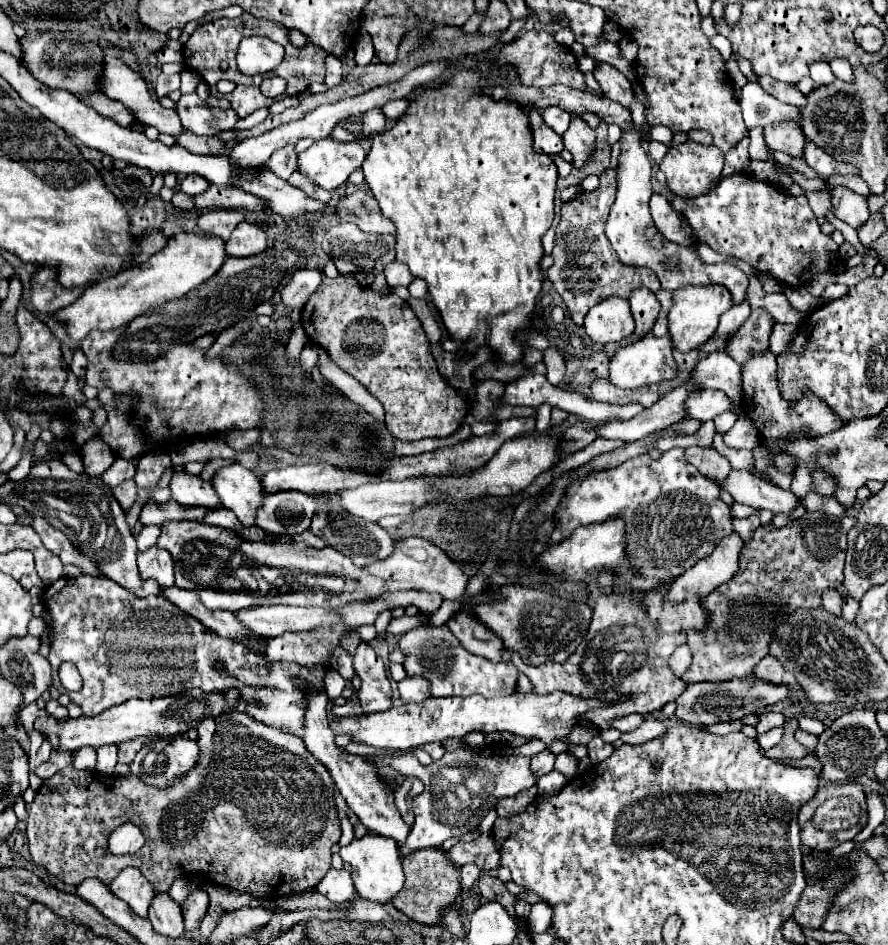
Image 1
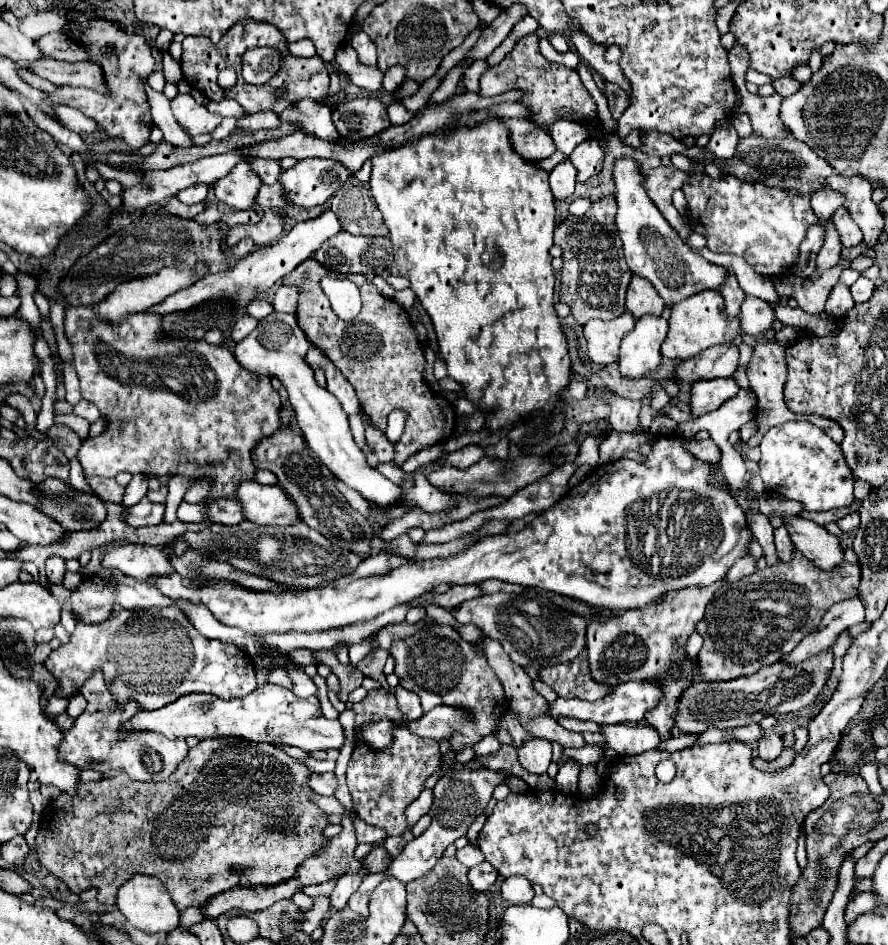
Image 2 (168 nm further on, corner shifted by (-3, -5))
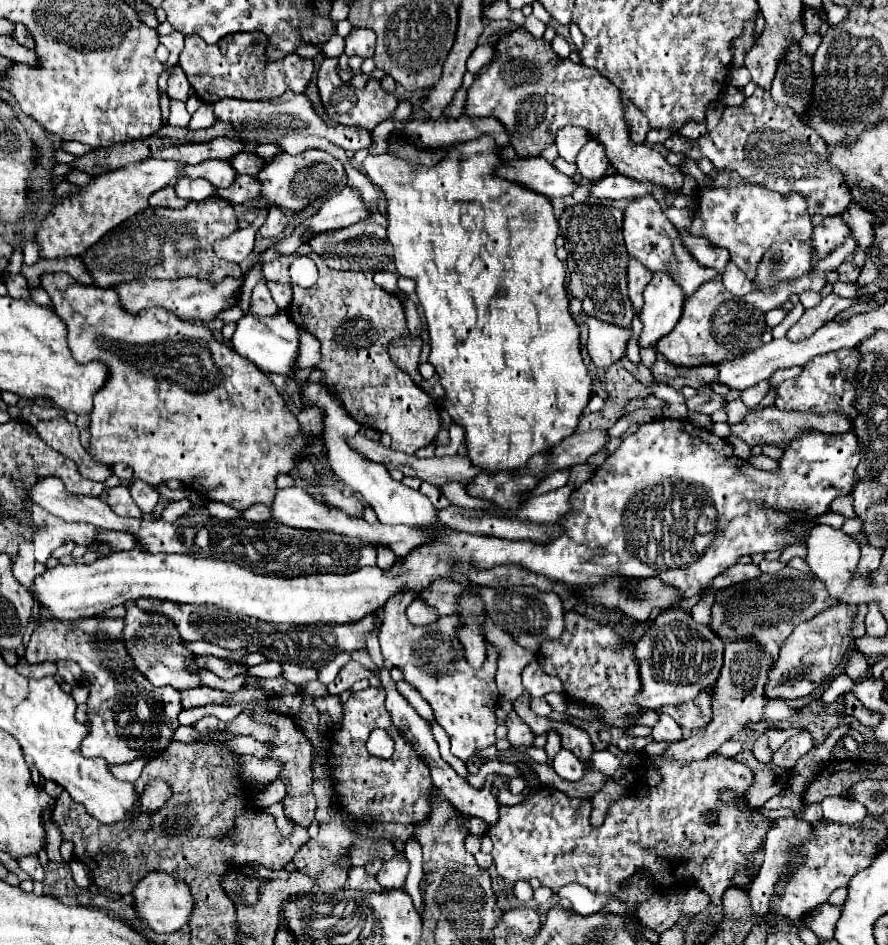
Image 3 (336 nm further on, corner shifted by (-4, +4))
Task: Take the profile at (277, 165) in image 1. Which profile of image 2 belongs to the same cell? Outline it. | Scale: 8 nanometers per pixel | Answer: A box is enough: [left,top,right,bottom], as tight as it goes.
[251,158,283,184]

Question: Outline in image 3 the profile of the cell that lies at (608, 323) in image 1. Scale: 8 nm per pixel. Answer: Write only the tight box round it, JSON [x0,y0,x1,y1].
[586,317,632,369]

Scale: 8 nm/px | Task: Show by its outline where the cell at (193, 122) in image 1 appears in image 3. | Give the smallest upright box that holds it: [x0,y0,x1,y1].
[168,65,188,101]

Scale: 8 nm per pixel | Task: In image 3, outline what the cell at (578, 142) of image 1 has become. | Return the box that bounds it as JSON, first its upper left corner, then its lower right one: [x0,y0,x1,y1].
[576,139,610,181]

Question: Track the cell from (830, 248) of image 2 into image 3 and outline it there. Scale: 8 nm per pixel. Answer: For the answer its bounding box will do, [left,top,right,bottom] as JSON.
[656,235,856,367]

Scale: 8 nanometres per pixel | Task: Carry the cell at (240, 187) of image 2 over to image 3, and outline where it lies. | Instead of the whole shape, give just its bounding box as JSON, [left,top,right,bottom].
[180,161,236,189]

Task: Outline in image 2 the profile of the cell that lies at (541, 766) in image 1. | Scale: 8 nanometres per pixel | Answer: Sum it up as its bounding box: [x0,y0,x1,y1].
[517,738,551,774]

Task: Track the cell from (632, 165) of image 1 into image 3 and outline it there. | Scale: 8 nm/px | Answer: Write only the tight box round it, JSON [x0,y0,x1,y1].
[622,197,718,297]

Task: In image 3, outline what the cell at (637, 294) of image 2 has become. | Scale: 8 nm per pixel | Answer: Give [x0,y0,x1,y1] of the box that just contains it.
[628,259,652,311]

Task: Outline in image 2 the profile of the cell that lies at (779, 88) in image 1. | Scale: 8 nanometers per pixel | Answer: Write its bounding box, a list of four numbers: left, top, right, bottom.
[773,76,793,98]

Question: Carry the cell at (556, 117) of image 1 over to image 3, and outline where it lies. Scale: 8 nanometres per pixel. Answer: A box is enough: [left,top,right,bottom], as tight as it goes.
[556,127,590,163]

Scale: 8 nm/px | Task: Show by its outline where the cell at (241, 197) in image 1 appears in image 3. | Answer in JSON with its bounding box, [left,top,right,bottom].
[150,185,188,209]

